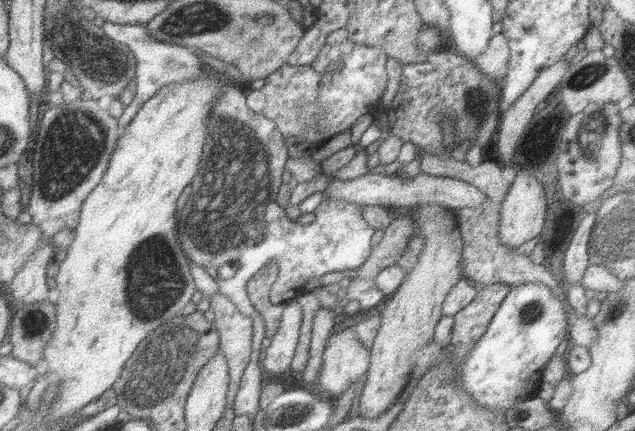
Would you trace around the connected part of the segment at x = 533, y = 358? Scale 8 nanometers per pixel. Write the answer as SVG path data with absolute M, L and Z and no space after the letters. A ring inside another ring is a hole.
M539 283L511 287L495 311L487 331L465 357L459 371L459 387L471 395L479 407L489 411L513 409L515 403L535 397L541 381L541 371L555 349L569 333L569 319L563 301Z

